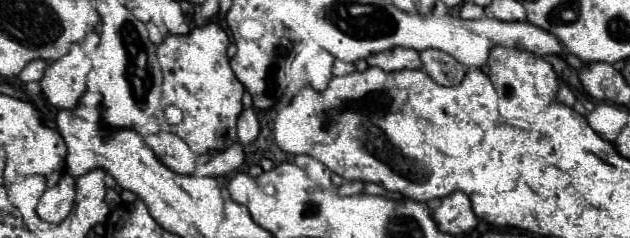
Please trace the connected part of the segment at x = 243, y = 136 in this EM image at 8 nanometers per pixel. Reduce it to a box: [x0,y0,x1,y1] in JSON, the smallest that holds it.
[237,108,260,144]

